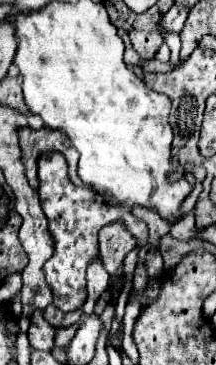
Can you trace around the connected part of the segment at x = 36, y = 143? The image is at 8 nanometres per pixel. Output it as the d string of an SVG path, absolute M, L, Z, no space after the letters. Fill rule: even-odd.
M25 128L21 134L21 150L23 150L23 160L27 166L27 180L31 182L33 188L39 188L37 182L37 160L41 154L45 152L59 152L69 160L69 178L75 186L85 186L79 176L77 176L77 150L71 146L71 142L67 142L63 132L55 132L51 128L43 128L43 130L33 130L33 128Z

